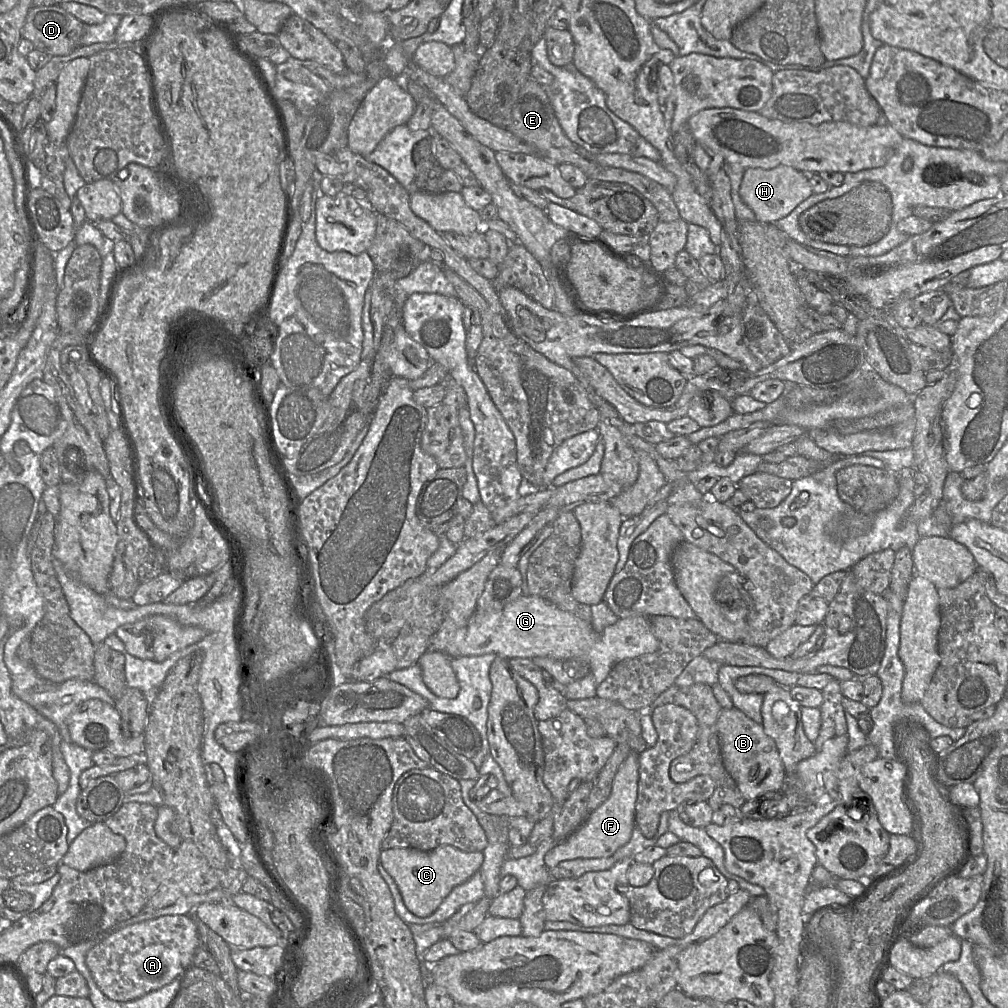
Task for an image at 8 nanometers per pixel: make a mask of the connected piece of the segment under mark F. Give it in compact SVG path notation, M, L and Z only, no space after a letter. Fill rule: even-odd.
M631 753L620 765L612 790L605 802L589 814L584 824L567 839L552 847L544 856L545 865L551 869L566 860L578 858L606 858L613 855L631 838L635 825L635 806L638 794L639 755Z

